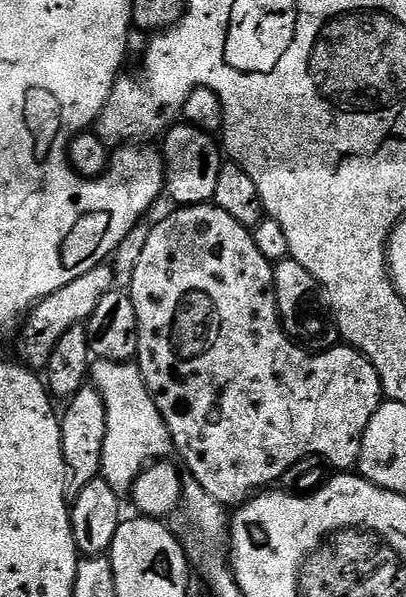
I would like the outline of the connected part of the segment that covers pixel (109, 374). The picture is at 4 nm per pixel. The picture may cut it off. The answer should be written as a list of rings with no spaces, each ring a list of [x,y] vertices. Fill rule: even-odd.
[[[96,360],[90,368],[90,384],[102,394],[106,406],[108,433],[104,443],[102,478],[116,492],[124,494],[148,465],[173,455],[172,435],[135,363]]]

